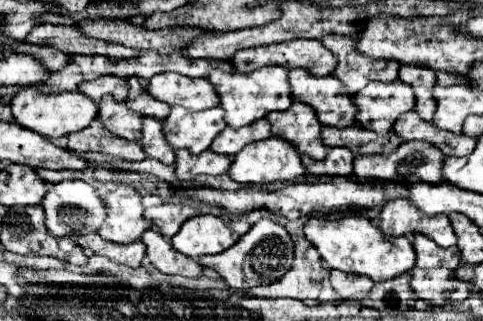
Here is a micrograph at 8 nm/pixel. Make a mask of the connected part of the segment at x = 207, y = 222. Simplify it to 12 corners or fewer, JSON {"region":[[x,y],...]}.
{"region":[[195,215],[171,243],[197,259],[235,245],[221,217]]}

